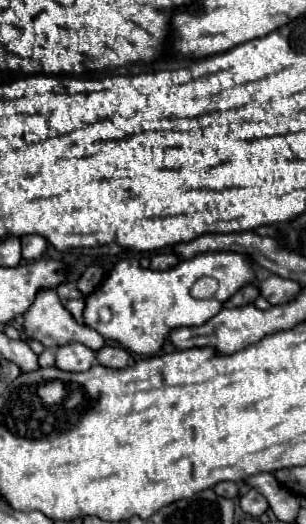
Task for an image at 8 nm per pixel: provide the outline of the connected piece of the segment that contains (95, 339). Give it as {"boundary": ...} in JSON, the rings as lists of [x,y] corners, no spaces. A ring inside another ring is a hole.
{"boundary":[[[53,289],[37,293],[33,305],[25,313],[25,335],[41,341],[45,347],[63,347],[67,343],[81,343],[81,345],[87,345],[93,351],[99,351],[105,345],[105,339],[97,331],[93,331],[87,325],[79,325],[71,317],[71,313],[61,305],[61,301],[59,301],[59,297]]]}

